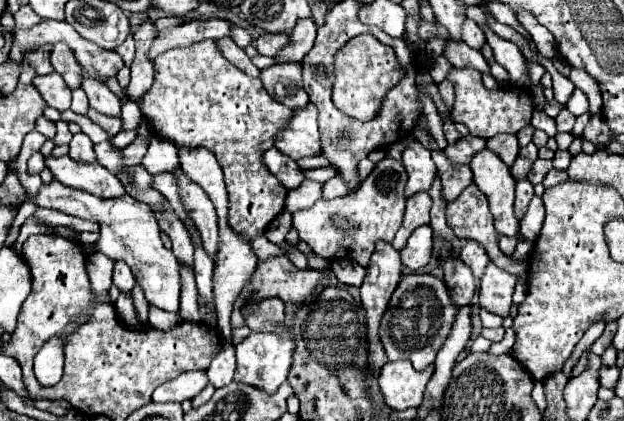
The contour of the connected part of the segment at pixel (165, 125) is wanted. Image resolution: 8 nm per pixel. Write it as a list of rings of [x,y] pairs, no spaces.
[[[210,38],[194,42],[192,46],[172,48],[168,52],[160,54],[154,60],[154,70],[156,70],[154,84],[152,84],[150,92],[146,92],[146,96],[142,96],[142,100],[138,102],[152,134],[174,142],[178,148],[206,148],[206,150],[210,150],[218,158],[218,164],[224,170],[224,180],[226,180],[226,188],[228,188],[228,202],[230,202],[228,204],[230,206],[230,212],[228,212],[230,226],[246,238],[254,238],[254,236],[264,234],[268,224],[278,214],[282,214],[288,190],[264,166],[262,152],[274,146],[276,134],[288,126],[294,112],[288,106],[272,100],[270,94],[266,92],[266,88],[262,86],[260,78],[250,78],[242,70],[232,66],[222,56],[218,42],[210,40]]]

